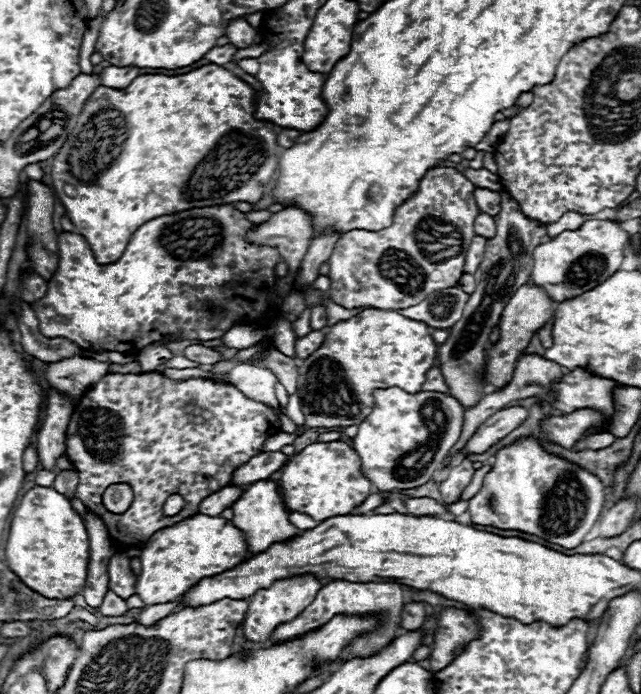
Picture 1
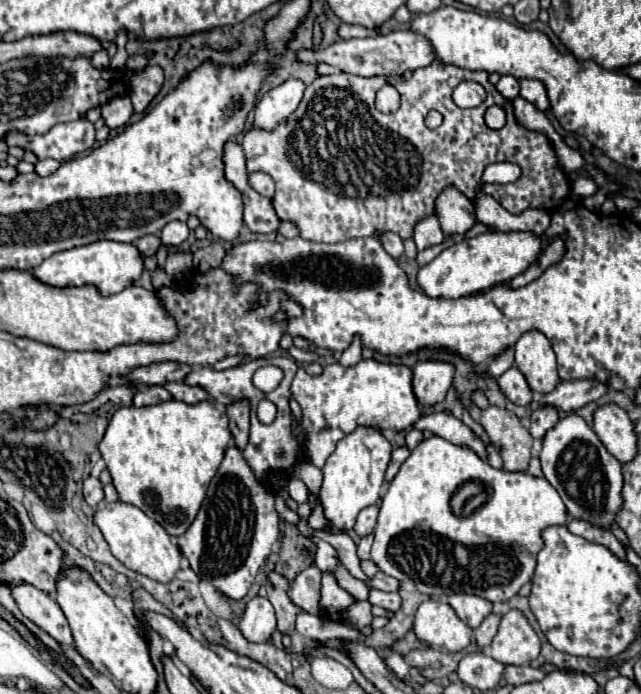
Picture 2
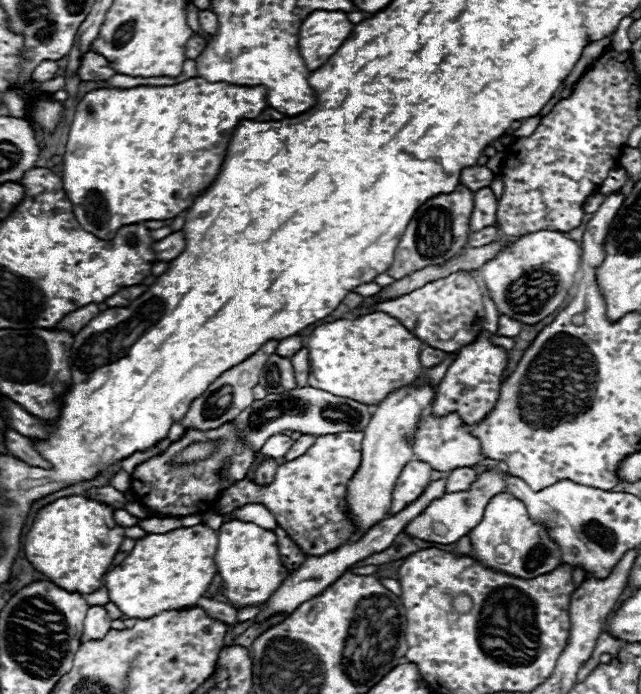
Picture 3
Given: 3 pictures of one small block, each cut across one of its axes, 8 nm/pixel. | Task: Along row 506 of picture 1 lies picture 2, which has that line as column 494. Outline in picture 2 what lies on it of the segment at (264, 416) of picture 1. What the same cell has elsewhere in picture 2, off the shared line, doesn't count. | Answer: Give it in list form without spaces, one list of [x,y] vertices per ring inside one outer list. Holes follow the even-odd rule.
[[[434,60],[426,68],[418,68],[410,80],[402,76],[376,76],[362,78],[346,72],[334,72],[332,76],[318,76],[306,86],[300,106],[280,122],[274,130],[252,128],[242,138],[242,148],[246,154],[246,168],[250,172],[266,172],[276,182],[276,194],[272,206],[280,220],[290,220],[298,226],[300,236],[310,242],[344,242],[348,238],[360,236],[380,236],[380,232],[396,232],[402,240],[412,238],[414,224],[434,214],[436,196],[446,186],[456,186],[462,194],[474,200],[478,186],[492,198],[496,198],[508,212],[520,214],[526,208],[544,208],[550,214],[556,212],[564,200],[570,196],[568,176],[560,170],[556,152],[550,140],[540,134],[522,128],[512,112],[512,102],[504,100],[496,88],[488,82],[486,72],[468,72],[450,64],[440,64]],[[472,80],[484,86],[486,100],[478,108],[458,108],[452,102],[452,90],[464,82]],[[382,84],[392,84],[402,94],[402,106],[392,114],[382,114],[374,106],[374,96]],[[490,106],[500,106],[506,112],[506,124],[500,130],[492,130],[484,122],[484,114]],[[430,110],[438,110],[444,122],[430,130],[424,118]],[[494,162],[516,162],[522,174],[512,184],[482,184],[482,174],[488,164]]]

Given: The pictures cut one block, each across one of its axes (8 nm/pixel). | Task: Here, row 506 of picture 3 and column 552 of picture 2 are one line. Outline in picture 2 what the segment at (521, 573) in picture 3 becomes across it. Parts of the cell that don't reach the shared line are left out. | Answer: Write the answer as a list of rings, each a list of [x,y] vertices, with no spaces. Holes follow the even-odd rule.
[[[430,436],[410,452],[386,490],[374,528],[372,560],[380,572],[396,580],[406,580],[408,576],[430,598],[466,592],[490,602],[508,602],[532,578],[536,556],[544,548],[542,530],[548,526],[564,526],[566,520],[566,506],[548,480],[526,472],[496,470],[468,446]]]

